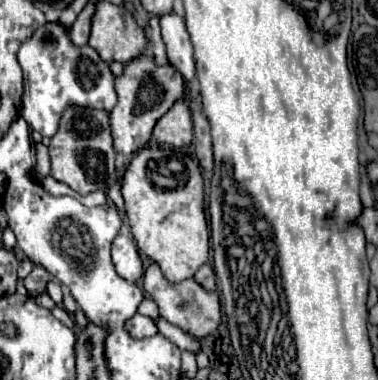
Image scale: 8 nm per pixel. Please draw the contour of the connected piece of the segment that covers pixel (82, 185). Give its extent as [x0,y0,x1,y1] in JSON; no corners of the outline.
[49,104,117,196]

